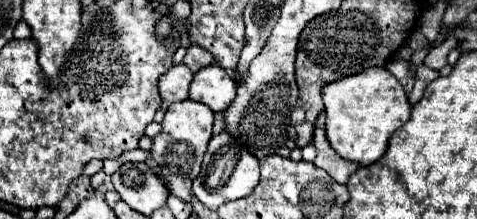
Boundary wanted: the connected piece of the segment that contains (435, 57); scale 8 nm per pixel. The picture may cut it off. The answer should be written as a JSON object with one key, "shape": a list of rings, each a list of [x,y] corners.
{"shape":[[[449,34],[444,42],[434,46],[430,50],[429,54],[425,58],[424,64],[434,70],[439,71],[447,64],[446,56],[448,53],[456,47],[458,47],[457,39],[452,34]]]}

